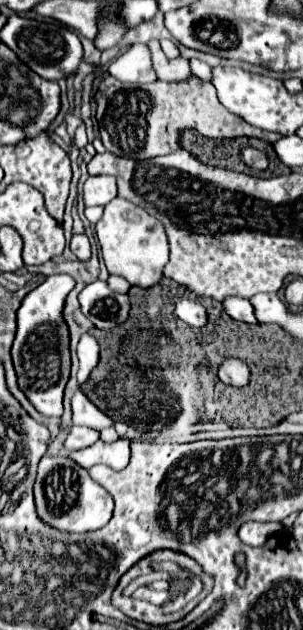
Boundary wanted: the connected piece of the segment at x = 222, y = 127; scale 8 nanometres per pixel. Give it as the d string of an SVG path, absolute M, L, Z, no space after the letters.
M106 76L100 88L94 94L96 100L96 120L100 126L100 138L108 152L122 156L122 158L134 158L134 160L146 160L154 156L164 156L180 148L180 134L184 128L196 128L200 134L208 138L236 138L236 136L248 136L248 138L262 138L274 144L282 138L282 134L266 132L260 128L250 126L240 116L228 112L216 98L216 88L200 80L198 76L192 76L192 80L184 82L152 82L148 86L134 86L134 84L122 84L112 76Z

